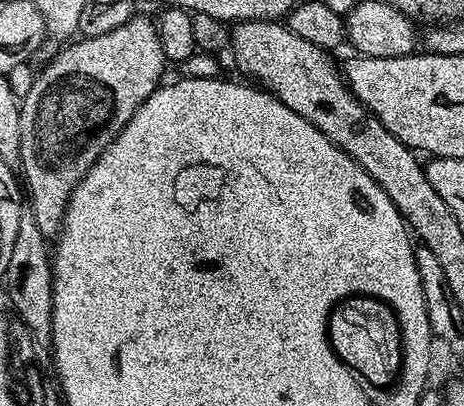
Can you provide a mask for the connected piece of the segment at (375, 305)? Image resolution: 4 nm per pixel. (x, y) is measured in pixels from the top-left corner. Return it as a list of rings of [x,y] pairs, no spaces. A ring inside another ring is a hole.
[[[347,297],[345,301],[339,301],[330,311],[330,345],[334,353],[346,366],[354,369],[370,385],[389,387],[394,384],[402,368],[402,332],[398,330],[398,317],[394,310],[385,301],[379,301],[376,297]]]

